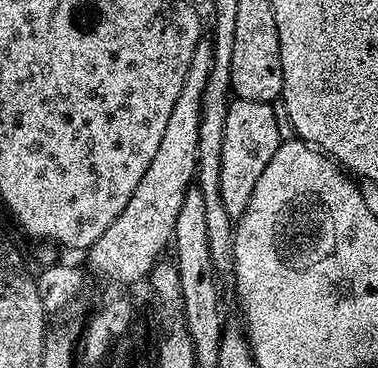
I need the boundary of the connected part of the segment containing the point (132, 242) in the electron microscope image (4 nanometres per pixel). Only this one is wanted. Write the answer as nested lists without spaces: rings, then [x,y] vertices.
[[[209,39],[198,41],[196,50],[192,50],[192,62],[188,65],[188,74],[184,74],[184,86],[180,86],[180,98],[176,98],[176,106],[172,106],[172,115],[160,138],[160,146],[152,158],[152,166],[144,170],[144,178],[136,185],[136,194],[128,198],[128,206],[116,214],[116,222],[96,238],[94,245],[89,248],[90,268],[102,280],[111,280],[114,284],[134,284],[137,280],[145,281],[155,264],[159,263],[162,251],[171,247],[174,231],[176,230],[176,214],[180,214],[180,206],[184,206],[184,198],[195,183],[198,175],[198,143],[200,142],[200,114],[204,86],[208,86],[208,74],[212,74],[214,61],[214,46]]]

